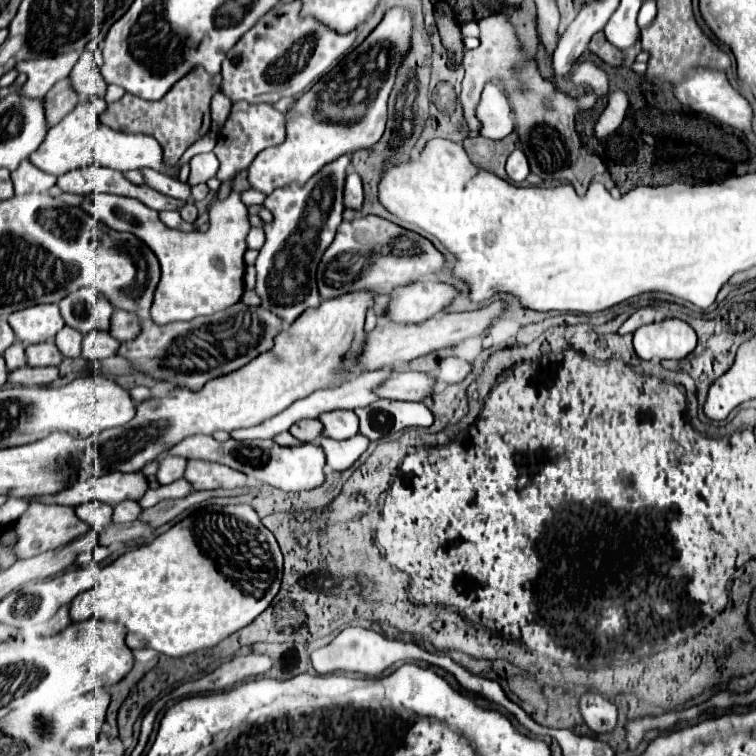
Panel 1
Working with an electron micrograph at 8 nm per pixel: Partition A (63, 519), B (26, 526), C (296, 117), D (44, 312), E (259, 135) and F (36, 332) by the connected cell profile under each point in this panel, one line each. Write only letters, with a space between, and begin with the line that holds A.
A B
C
D F
E

